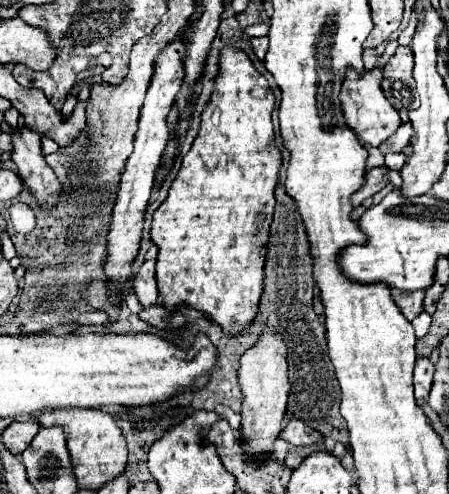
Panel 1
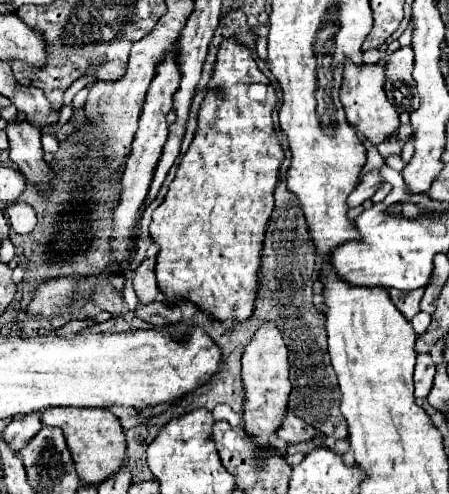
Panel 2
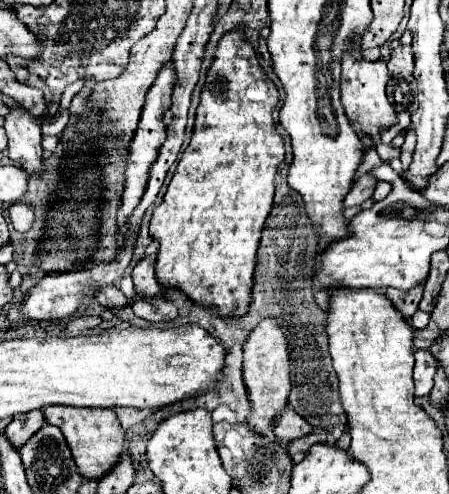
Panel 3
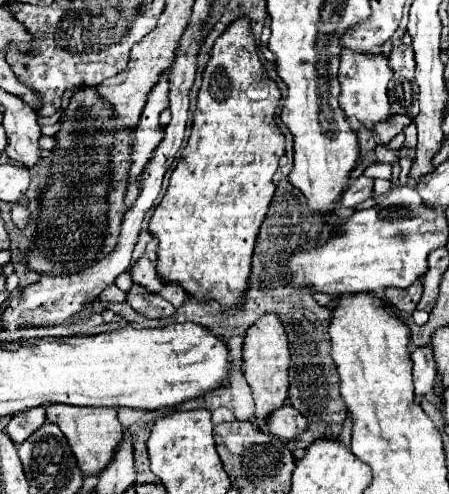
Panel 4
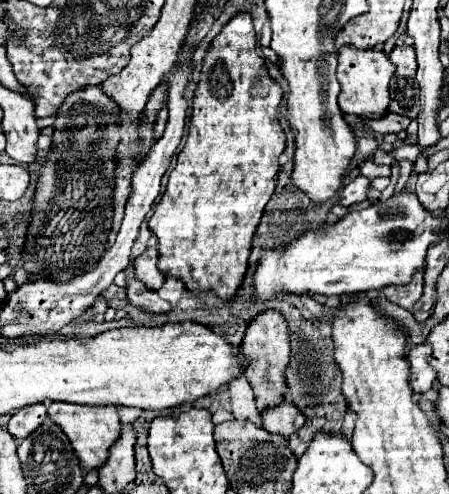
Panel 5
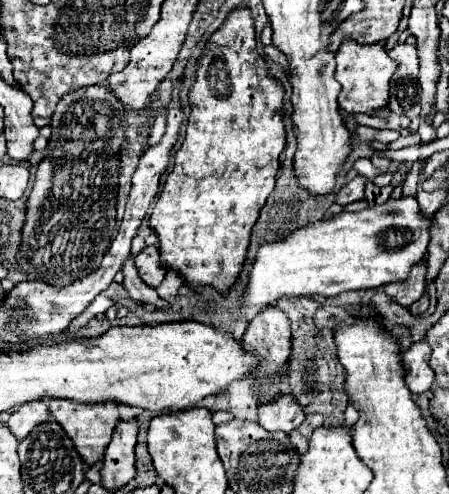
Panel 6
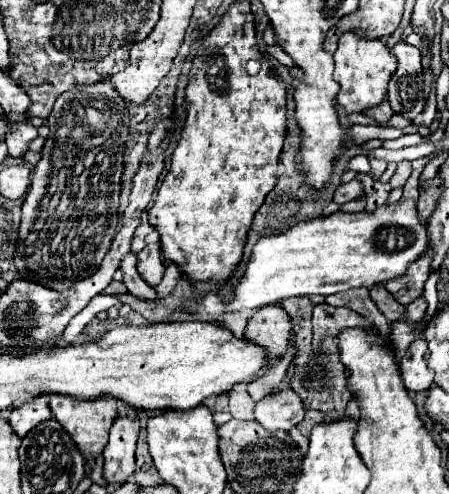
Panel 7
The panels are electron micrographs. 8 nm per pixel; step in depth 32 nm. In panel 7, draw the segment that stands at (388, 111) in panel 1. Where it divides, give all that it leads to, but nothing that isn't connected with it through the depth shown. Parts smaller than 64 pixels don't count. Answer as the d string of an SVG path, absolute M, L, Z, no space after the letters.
M346 32L338 42L334 60L336 60L334 80L340 84L340 92L336 100L346 112L364 112L384 102L388 94L386 90L388 80L396 72L398 64L382 40L366 40L366 38L360 38L356 32Z

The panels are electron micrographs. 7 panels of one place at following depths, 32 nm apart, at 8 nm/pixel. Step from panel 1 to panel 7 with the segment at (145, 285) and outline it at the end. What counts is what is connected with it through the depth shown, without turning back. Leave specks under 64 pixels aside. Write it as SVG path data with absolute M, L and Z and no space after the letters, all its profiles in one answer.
M148 244L142 252L138 252L138 272L142 276L142 280L146 280L146 284L150 284L152 288L160 284L162 276L164 276L164 262L160 258L160 244Z

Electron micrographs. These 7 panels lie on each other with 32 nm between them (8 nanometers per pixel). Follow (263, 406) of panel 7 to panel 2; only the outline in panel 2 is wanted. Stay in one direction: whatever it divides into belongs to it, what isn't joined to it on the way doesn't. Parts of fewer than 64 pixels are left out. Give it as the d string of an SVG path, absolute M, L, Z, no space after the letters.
M290 410L286 412L286 418L280 426L280 430L276 432L278 438L286 440L288 444L298 444L298 442L308 442L314 440L320 432L312 426L308 426L304 420L300 420L298 416L294 416Z

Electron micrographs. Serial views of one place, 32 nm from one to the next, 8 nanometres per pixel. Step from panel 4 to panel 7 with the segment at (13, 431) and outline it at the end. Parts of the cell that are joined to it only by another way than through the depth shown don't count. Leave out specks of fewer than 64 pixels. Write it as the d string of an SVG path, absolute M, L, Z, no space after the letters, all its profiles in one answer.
M38 396L34 400L22 404L20 408L14 408L12 414L10 414L8 424L12 426L16 436L24 438L24 434L28 430L32 430L36 424L40 424L48 418L52 418L52 412L48 408L48 396Z

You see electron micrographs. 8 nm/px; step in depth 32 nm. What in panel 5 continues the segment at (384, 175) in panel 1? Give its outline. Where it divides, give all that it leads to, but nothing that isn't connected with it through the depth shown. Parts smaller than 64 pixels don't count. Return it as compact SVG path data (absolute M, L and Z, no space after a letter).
M364 176L354 178L350 184L346 184L340 192L340 200L338 204L342 206L352 206L358 202L364 202L368 198L368 188L370 188L370 180Z

